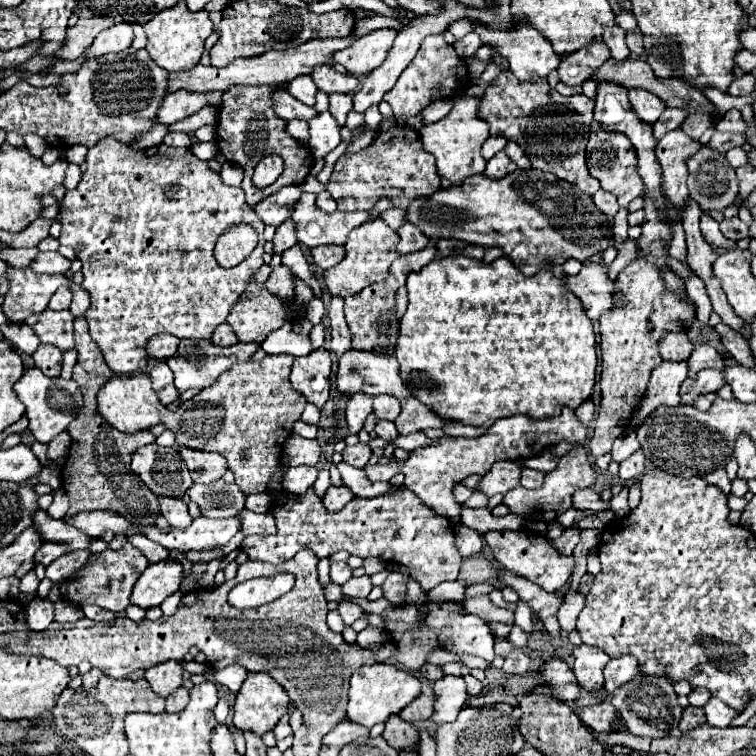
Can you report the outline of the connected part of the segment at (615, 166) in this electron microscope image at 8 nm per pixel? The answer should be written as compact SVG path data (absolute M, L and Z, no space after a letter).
M601 128L591 132L589 144L587 144L587 168L589 168L589 174L601 182L601 188L605 192L611 192L619 198L619 204L623 208L627 208L631 200L643 194L643 180L639 178L639 172L637 172L637 154L633 144L625 136L603 132Z

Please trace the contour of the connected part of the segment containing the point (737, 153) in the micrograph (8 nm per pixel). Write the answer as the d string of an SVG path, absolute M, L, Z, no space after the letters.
M733 148L731 152L727 152L727 160L733 164L733 168L739 168L747 164L747 154L743 152L743 148Z

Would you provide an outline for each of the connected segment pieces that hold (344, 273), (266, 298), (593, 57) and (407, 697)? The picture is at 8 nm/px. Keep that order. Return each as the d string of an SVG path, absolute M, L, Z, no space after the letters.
M377 218L373 222L365 222L359 228L351 230L349 240L345 244L345 248L347 248L345 260L339 262L337 266L325 270L325 274L323 274L329 292L333 296L345 298L345 296L353 296L353 294L361 292L369 284L383 282L389 274L389 266L399 256L397 254L397 242L399 242L399 234L395 230L391 230L381 218Z
M263 264L249 280L245 292L239 296L239 300L233 304L229 316L227 316L227 324L233 328L233 332L237 334L239 342L257 342L261 344L271 332L279 330L285 322L295 322L299 318L303 318L303 306L299 302L283 302L281 298L277 298L275 294L271 294L265 288L265 280L269 278L269 264Z
M593 42L587 48L581 48L579 52L561 58L559 64L559 80L567 86L581 86L585 80L593 78L595 70L603 66L611 58L611 52L607 52L607 44Z
M393 664L363 666L351 676L347 720L371 728L377 722L385 722L391 714L399 714L411 700L415 700L415 696L419 696L419 692L421 692L421 682L413 674L399 670Z

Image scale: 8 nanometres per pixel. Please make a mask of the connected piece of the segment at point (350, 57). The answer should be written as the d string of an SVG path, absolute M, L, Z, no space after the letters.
M393 28L373 30L371 34L355 40L351 48L335 52L334 60L345 66L347 72L357 78L367 76L369 72L373 72L383 64L389 48L393 46L395 36L397 36L397 30Z

